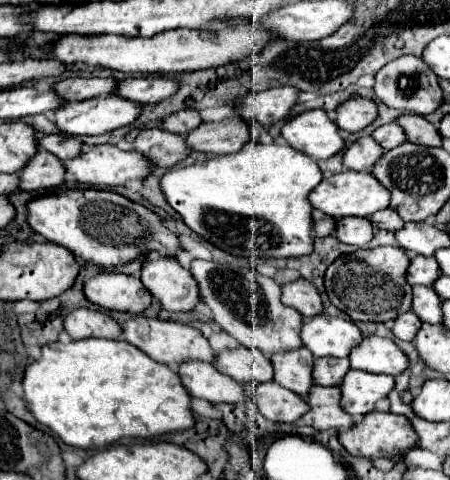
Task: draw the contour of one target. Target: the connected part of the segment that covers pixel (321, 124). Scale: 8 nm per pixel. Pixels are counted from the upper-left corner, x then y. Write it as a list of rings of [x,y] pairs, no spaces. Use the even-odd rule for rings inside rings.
[[[321,109],[305,111],[287,121],[281,135],[293,149],[309,155],[313,161],[329,159],[345,147],[339,127]]]

